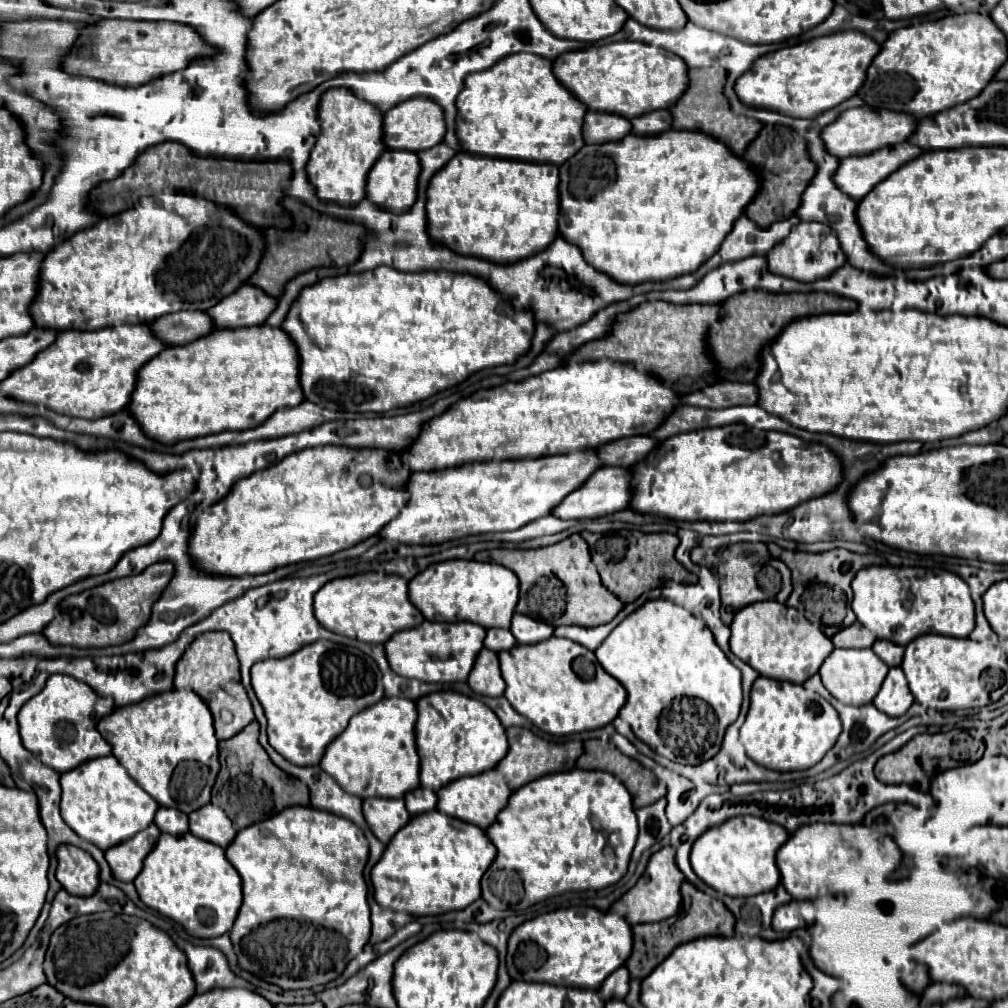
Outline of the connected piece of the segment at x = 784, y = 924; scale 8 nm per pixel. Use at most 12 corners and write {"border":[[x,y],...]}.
{"border":[[793,900],[775,910],[773,928],[791,932],[815,924],[815,902]]}

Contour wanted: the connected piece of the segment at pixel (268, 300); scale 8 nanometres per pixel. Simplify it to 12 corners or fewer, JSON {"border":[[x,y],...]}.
{"border":[[245,284],[207,312],[215,328],[263,324],[277,298]]}

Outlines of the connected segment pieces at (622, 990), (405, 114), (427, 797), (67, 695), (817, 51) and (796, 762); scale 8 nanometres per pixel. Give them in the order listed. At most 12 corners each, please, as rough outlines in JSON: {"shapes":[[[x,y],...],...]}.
{"shapes":[[[615,970],[599,988],[605,1000],[625,998],[629,970]],[[409,98],[385,114],[391,150],[443,142],[445,114],[431,98]],[[415,788],[405,796],[409,814],[433,810],[437,794]],[[49,676],[19,712],[23,746],[57,772],[109,756],[99,696]],[[857,30],[759,58],[735,92],[815,118],[855,96],[881,46]],[[759,676],[741,726],[757,764],[815,766],[837,710],[801,684]]]}

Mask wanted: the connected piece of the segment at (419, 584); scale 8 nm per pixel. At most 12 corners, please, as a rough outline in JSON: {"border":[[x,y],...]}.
{"border":[[431,564],[409,582],[427,620],[509,628],[519,580],[499,564]]}

